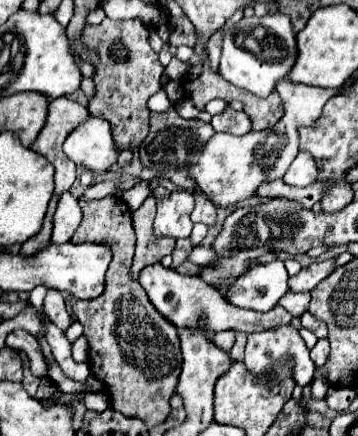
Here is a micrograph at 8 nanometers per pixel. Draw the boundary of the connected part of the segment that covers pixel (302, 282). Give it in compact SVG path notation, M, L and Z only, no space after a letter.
M333 259L311 263L309 267L303 267L297 275L289 277L289 289L291 291L313 291L331 271L333 271Z

